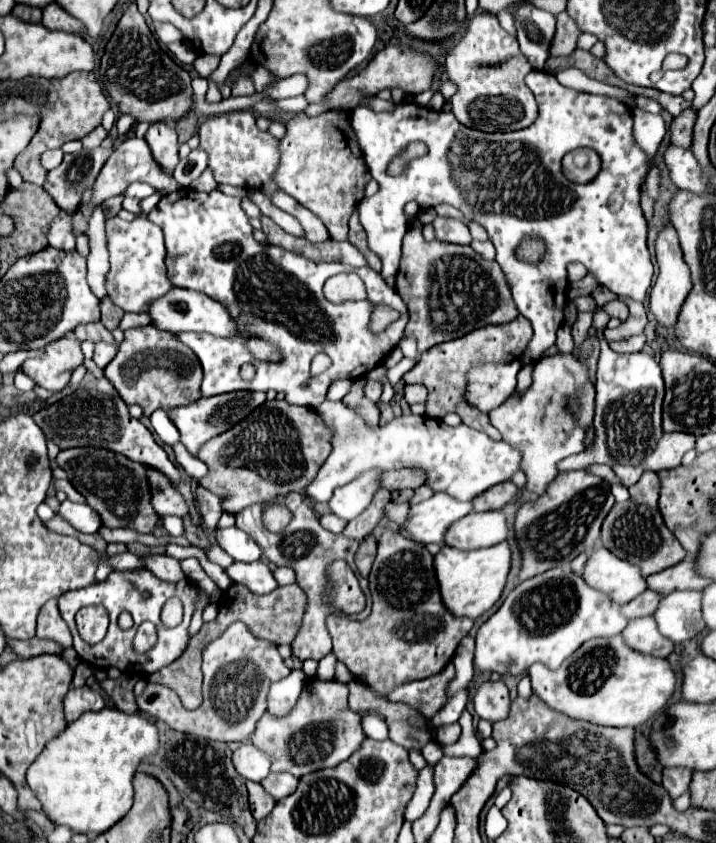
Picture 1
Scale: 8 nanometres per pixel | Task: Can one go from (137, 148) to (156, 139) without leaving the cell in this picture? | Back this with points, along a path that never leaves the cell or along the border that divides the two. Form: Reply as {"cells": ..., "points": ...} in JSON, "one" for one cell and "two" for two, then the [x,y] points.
{"cells":"two","points":[[144,138],[153,154],[153,159],[161,167],[162,172],[173,176]]}

